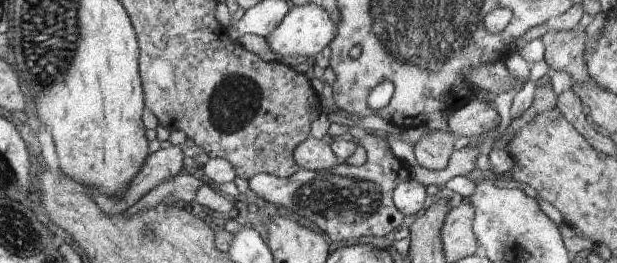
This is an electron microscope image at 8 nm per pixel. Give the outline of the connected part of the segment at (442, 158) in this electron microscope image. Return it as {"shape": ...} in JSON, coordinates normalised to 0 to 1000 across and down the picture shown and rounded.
{"shape":[[[702,494],[694,517],[669,551],[674,612],[681,631],[697,646],[718,646],[726,631],[733,593],[739,517],[733,506]]]}

